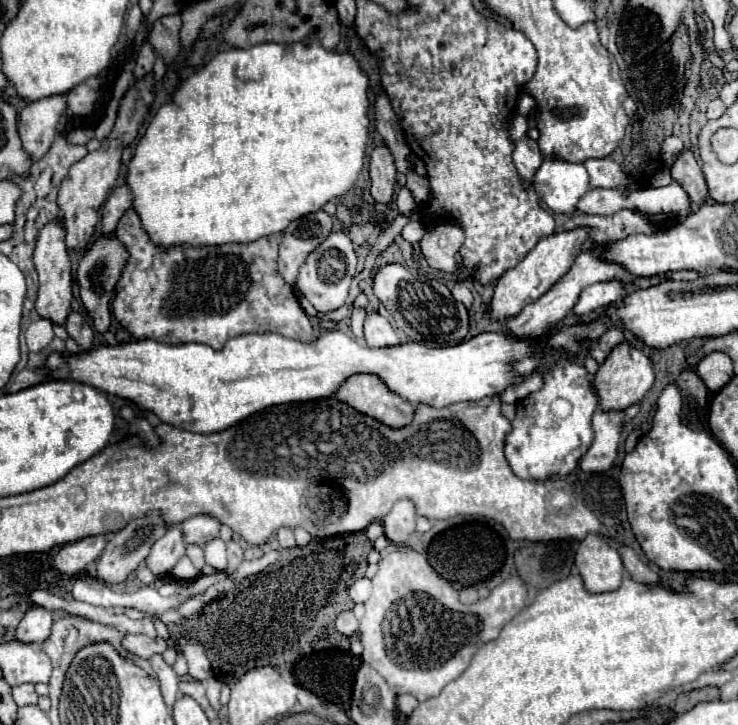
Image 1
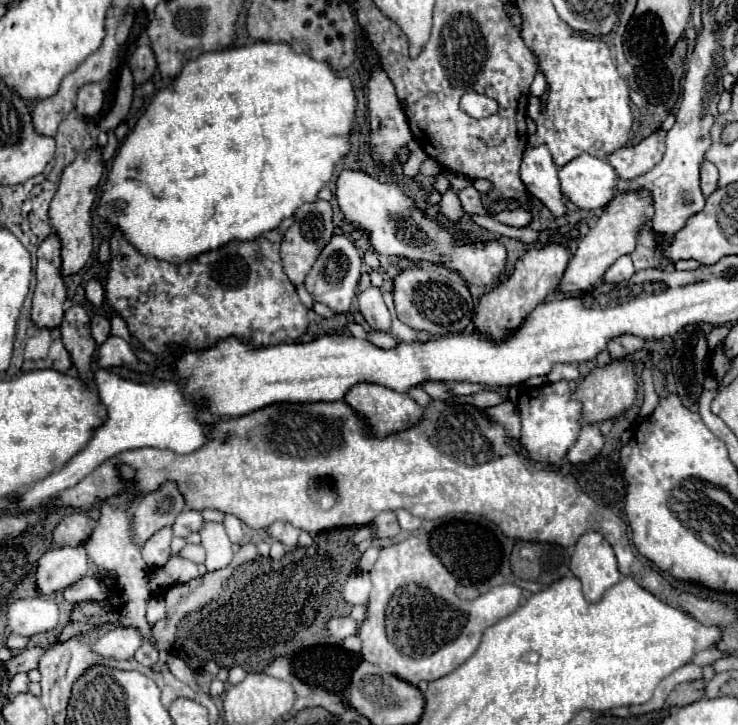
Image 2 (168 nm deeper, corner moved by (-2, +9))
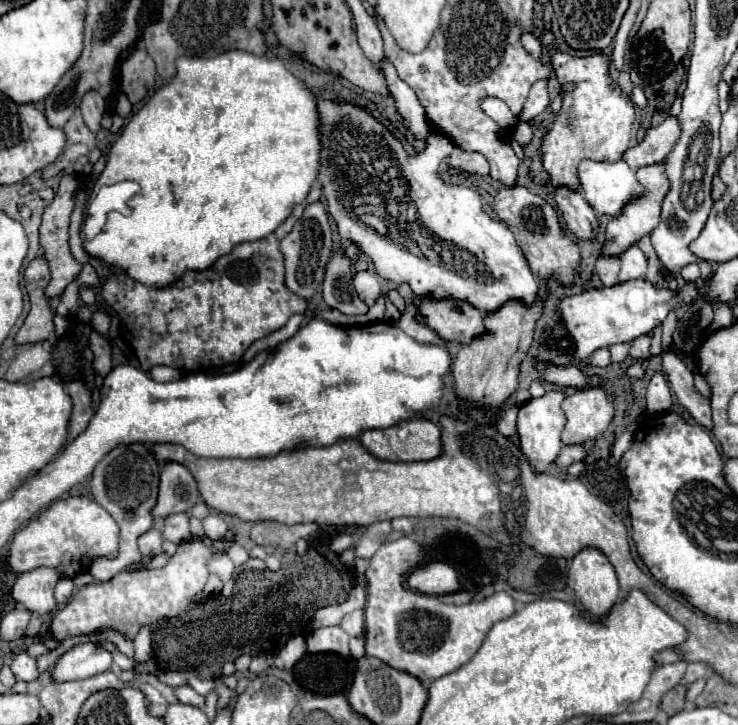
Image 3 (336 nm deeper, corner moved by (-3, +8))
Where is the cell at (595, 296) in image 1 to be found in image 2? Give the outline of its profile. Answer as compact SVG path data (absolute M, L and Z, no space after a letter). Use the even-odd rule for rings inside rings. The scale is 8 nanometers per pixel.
M622 256L622 258L618 258L618 260L606 270L604 282L624 282L624 280L632 278L634 272L636 272L636 270L634 270L634 266L632 266L630 256Z

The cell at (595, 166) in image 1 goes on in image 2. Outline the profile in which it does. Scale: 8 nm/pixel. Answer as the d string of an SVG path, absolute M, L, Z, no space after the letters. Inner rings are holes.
M660 128L644 138L636 146L624 146L608 156L608 162L614 166L616 174L624 180L638 178L640 174L654 168L664 156L664 138L666 132Z

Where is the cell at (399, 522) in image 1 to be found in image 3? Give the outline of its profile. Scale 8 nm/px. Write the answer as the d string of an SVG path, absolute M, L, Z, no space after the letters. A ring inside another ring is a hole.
M377 521L377 523L369 525L355 547L355 555L357 557L373 557L375 551L387 541L389 533L391 533L391 521Z

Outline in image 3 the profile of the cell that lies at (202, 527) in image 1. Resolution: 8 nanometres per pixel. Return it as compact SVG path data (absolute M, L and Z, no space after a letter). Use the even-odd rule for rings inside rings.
M187 513L169 515L169 519L165 519L165 525L163 525L163 535L167 541L173 541L173 543L189 541L191 539L189 515Z

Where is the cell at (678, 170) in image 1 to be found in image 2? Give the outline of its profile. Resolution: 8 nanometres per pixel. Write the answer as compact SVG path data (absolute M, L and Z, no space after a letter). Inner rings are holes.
M704 160L702 170L700 170L700 186L706 196L710 196L718 188L718 170L712 162Z

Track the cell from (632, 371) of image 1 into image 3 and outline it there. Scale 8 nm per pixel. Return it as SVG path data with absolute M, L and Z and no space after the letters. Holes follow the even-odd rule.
M603 387L579 389L565 397L563 411L567 425L563 429L563 443L587 443L601 435L613 421L615 403Z

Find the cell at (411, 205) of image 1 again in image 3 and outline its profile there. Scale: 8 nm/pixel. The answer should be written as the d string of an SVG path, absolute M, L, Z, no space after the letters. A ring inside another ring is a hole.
M383 59L383 75L395 99L397 111L403 117L403 125L413 133L415 139L427 141L431 131L429 131L429 125L425 123L425 109L421 107L415 91L397 77L397 73L393 71L393 65L387 59Z

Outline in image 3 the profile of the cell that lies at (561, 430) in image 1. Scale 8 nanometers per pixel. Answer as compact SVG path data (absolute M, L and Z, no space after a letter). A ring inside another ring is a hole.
M551 389L539 399L529 399L523 407L519 407L519 417L517 417L517 429L519 429L519 439L521 439L521 451L527 455L531 467L539 473L547 471L549 465L557 459L563 441L561 433L565 427L565 413L561 409L561 403L567 395L561 389Z

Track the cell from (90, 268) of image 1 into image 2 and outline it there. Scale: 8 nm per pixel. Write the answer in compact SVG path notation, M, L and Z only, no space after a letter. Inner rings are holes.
M94 316L92 318L92 338L96 340L96 344L104 344L110 336L110 322L104 316Z

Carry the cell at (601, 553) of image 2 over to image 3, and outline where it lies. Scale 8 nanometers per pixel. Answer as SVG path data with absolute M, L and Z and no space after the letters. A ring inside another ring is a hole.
M581 549L569 565L567 585L575 591L577 601L591 615L603 617L621 599L619 581L613 565L601 549Z

